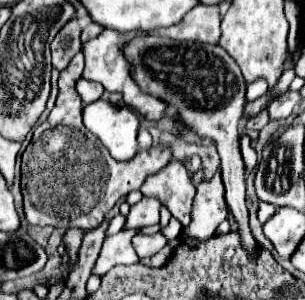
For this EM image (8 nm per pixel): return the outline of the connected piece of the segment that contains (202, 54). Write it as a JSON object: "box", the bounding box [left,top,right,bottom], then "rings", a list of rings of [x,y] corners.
{"box":[124,34,258,258],"rings":[[[158,34],[136,36],[125,45],[124,54],[132,66],[132,78],[142,88],[142,92],[156,96],[162,102],[166,102],[168,108],[174,108],[178,120],[184,122],[184,126],[188,130],[192,130],[196,136],[210,138],[216,142],[220,162],[222,162],[222,182],[224,182],[224,190],[226,190],[226,194],[224,194],[226,204],[228,204],[234,220],[238,222],[238,234],[240,234],[242,248],[252,258],[256,258],[258,246],[256,246],[256,240],[254,240],[254,236],[250,232],[250,224],[248,224],[248,208],[246,208],[246,200],[244,200],[244,174],[246,174],[246,170],[244,170],[244,162],[242,162],[242,154],[240,154],[240,134],[238,134],[238,122],[244,114],[244,104],[246,104],[246,98],[244,98],[246,82],[240,74],[240,68],[234,64],[232,56],[228,56],[228,52],[224,52],[220,46],[202,44],[202,42],[178,42],[172,38],[158,36]]]}

